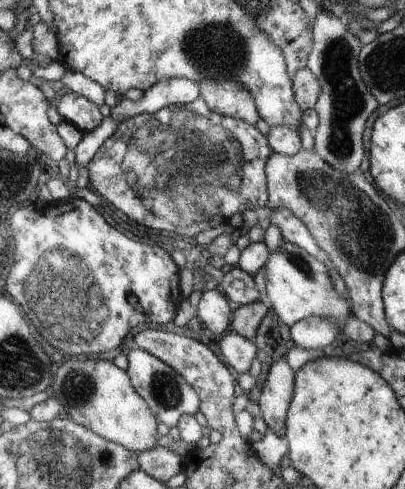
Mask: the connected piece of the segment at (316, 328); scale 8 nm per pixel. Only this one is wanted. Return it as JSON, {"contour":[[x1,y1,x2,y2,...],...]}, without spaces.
{"contour":[[308,317,297,321,289,329,289,337,294,345,303,349,317,349,330,345,339,335,340,329,332,321,321,317]]}

